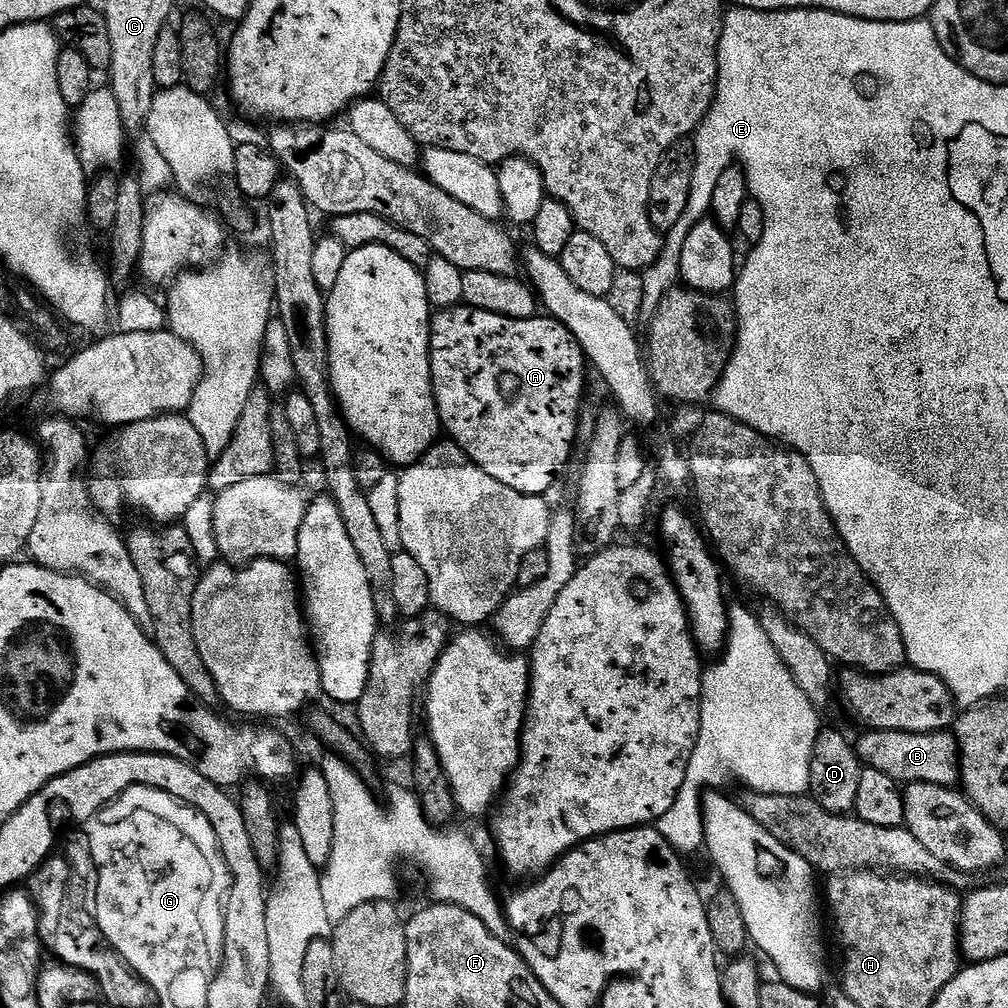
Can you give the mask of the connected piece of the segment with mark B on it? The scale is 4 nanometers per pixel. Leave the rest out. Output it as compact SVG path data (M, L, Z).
M868 730L865 736L855 741L856 756L861 765L873 768L882 774L894 778L896 783L907 786L912 783L933 783L934 786L952 788L960 784L960 752L956 748L956 738L951 731L910 734L909 732L878 732Z

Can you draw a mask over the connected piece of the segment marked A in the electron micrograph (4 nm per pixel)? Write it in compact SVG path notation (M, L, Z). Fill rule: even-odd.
M457 306L437 311L430 320L428 350L432 353L432 393L436 396L436 409L440 412L440 422L445 433L449 432L451 443L457 444L470 459L475 462L490 478L518 490L522 494L544 496L552 488L556 475L564 468L564 463L572 456L572 443L576 440L576 431L580 428L580 403L584 400L584 368L586 357L580 344L566 330L547 314L537 314L530 320L515 320L502 314L490 314L467 306Z

